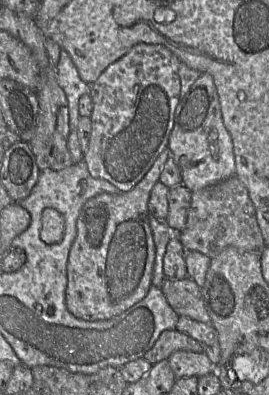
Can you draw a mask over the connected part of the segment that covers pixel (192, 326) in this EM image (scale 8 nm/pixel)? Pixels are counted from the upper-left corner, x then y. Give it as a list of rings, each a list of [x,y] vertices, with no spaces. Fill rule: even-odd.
[[[179,316],[176,330],[197,340],[203,346],[204,353],[214,366],[219,363],[221,348],[217,331],[211,324],[199,322],[186,316]]]

